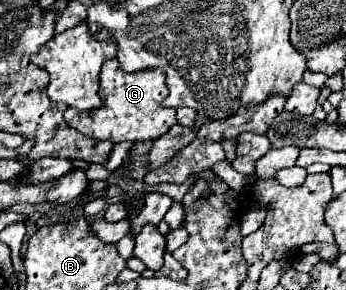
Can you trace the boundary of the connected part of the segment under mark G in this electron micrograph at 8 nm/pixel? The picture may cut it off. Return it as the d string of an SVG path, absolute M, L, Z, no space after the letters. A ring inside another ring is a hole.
M113 58L105 62L101 70L101 98L103 98L103 106L95 110L79 112L69 108L65 112L67 124L93 140L111 140L113 144L155 140L167 134L169 128L177 124L175 110L163 106L163 100L167 98L167 90L165 90L163 74L159 70L141 70L129 74Z

